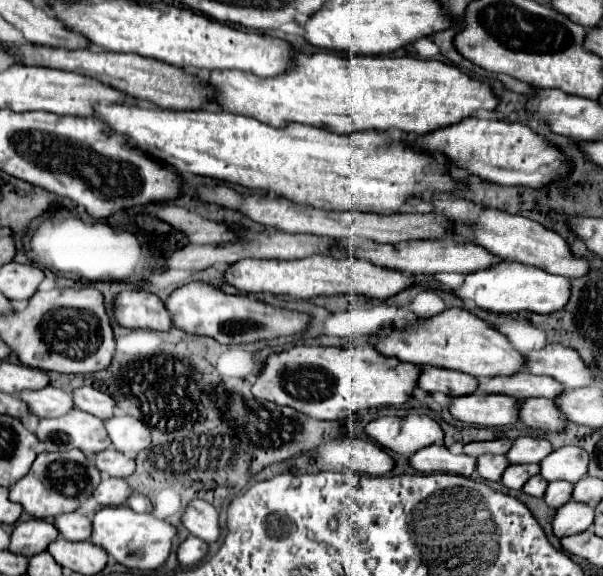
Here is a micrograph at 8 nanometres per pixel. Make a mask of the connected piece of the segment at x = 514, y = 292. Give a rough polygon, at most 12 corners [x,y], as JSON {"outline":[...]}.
{"outline":[[517,262],[465,274],[453,292],[493,314],[549,314],[569,280]]}

